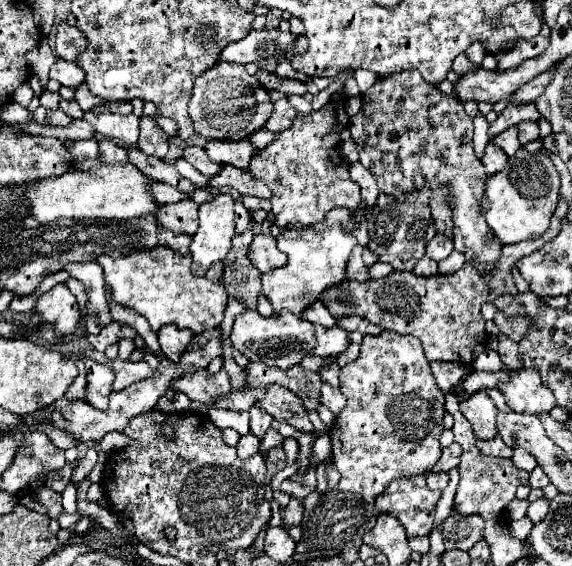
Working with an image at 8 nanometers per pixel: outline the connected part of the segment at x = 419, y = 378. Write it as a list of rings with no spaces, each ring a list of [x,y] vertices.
[[[395,331],[367,335],[359,359],[341,369],[339,381],[347,405],[329,431],[333,463],[341,473],[339,491],[357,491],[373,503],[391,481],[421,475],[439,461],[445,393],[435,383],[419,339]]]

